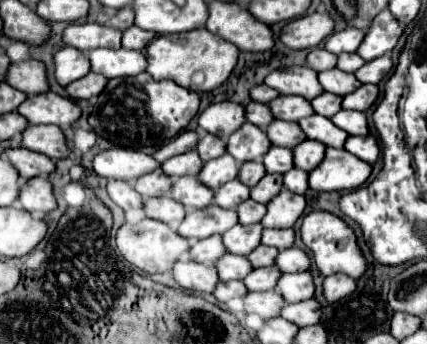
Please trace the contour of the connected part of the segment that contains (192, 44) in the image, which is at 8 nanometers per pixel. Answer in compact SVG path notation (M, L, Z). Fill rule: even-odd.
M197 28L179 34L155 34L143 48L147 58L147 72L155 80L173 80L183 88L195 92L209 92L219 88L237 64L239 48L215 38L207 28Z

